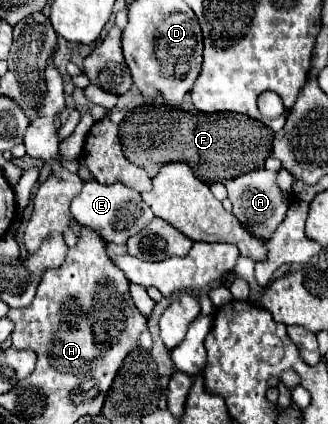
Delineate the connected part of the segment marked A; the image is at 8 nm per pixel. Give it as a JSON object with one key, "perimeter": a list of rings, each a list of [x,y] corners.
{"perimeter":[[[256,169],[250,171],[246,175],[240,175],[236,179],[226,181],[226,189],[228,189],[228,199],[232,201],[232,213],[234,217],[244,225],[244,229],[250,235],[256,235],[264,241],[268,241],[276,227],[284,221],[284,215],[290,207],[288,195],[284,195],[284,191],[280,191],[280,187],[276,187],[276,171],[266,171],[266,169]]]}

